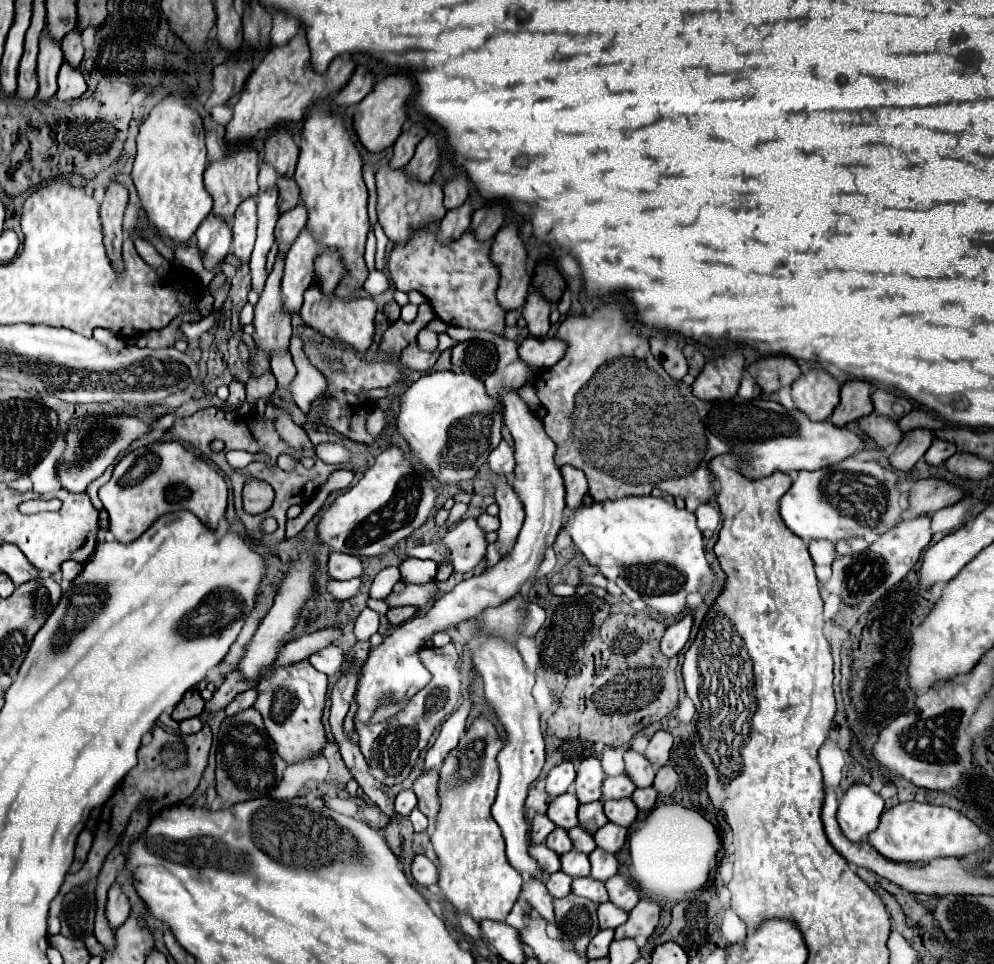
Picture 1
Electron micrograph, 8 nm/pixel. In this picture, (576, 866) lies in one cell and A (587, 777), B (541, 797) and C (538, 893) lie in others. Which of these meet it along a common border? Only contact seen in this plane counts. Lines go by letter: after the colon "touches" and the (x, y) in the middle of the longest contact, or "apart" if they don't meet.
A: apart
B: apart
C: apart

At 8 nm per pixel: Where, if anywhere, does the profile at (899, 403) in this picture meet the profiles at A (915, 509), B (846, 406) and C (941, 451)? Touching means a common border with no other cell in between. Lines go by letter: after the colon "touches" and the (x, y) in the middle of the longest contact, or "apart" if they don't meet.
A: apart
B: touches (871, 401)
C: apart

